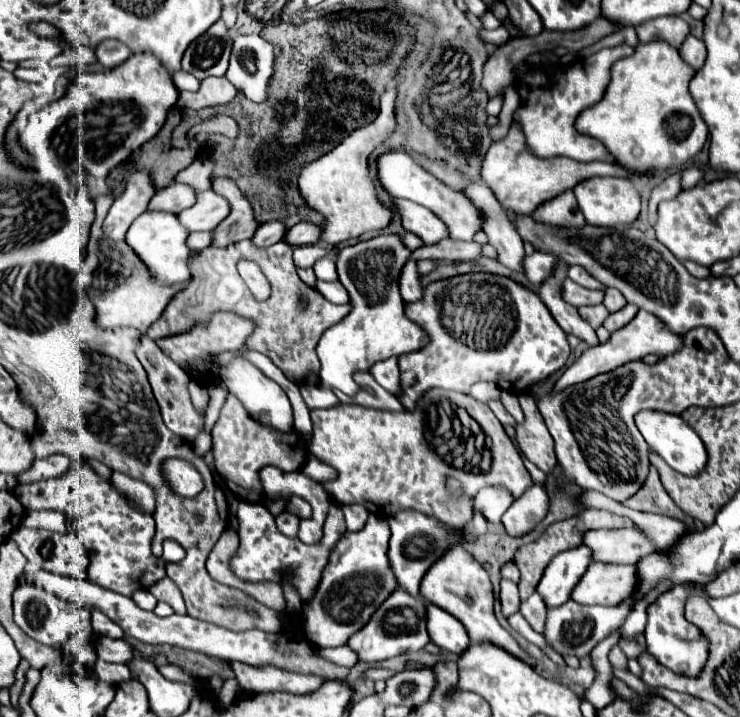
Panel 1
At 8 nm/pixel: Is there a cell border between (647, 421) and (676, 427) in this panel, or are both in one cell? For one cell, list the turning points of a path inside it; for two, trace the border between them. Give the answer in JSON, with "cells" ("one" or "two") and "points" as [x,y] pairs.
{"cells":"one","points":[[662,429]]}

